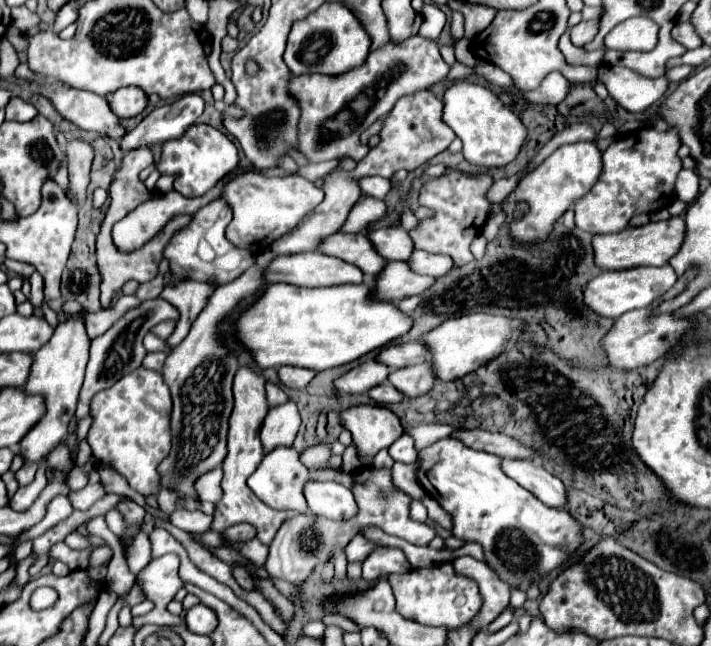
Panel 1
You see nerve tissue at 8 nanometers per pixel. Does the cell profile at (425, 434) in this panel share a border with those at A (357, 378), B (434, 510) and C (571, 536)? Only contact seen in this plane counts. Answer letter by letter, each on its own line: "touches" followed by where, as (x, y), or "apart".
A: apart
B: apart
C: touches (435, 441)

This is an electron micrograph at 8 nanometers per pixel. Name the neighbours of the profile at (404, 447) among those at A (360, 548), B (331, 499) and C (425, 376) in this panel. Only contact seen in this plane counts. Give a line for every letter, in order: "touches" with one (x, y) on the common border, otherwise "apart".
A: apart
B: apart
C: apart

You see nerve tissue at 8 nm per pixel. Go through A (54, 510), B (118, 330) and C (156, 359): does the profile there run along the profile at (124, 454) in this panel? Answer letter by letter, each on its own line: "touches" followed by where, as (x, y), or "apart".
A: apart
B: touches (109, 386)
C: touches (149, 368)

